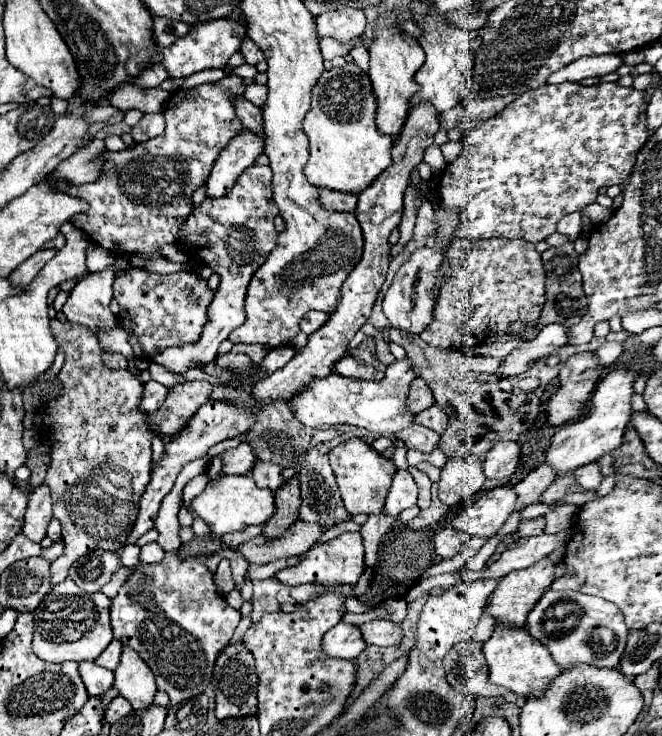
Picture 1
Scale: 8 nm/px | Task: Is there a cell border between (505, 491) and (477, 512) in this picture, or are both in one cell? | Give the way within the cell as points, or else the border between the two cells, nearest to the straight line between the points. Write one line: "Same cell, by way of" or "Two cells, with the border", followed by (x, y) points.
Same cell, by way of (492, 510)

